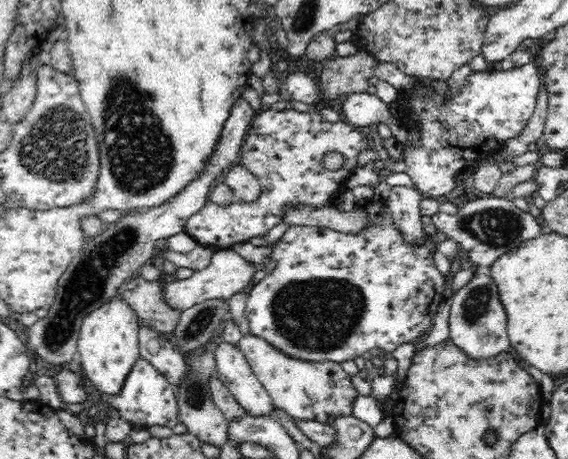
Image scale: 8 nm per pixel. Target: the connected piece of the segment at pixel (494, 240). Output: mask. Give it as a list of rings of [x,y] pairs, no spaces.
[[[507,193],[501,197],[477,199],[459,208],[455,215],[436,212],[431,216],[432,222],[438,230],[443,230],[448,238],[458,242],[458,246],[467,250],[473,265],[488,270],[503,254],[519,248],[522,242],[531,240],[542,228],[537,218],[513,203],[513,198],[515,196]]]

